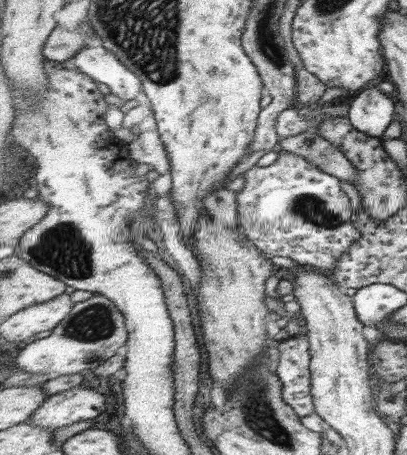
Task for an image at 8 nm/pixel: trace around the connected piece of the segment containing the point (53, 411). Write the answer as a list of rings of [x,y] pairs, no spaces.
[[[74,387],[48,396],[45,403],[34,411],[28,422],[48,428],[60,428],[92,420],[106,410],[107,399],[95,389]]]

